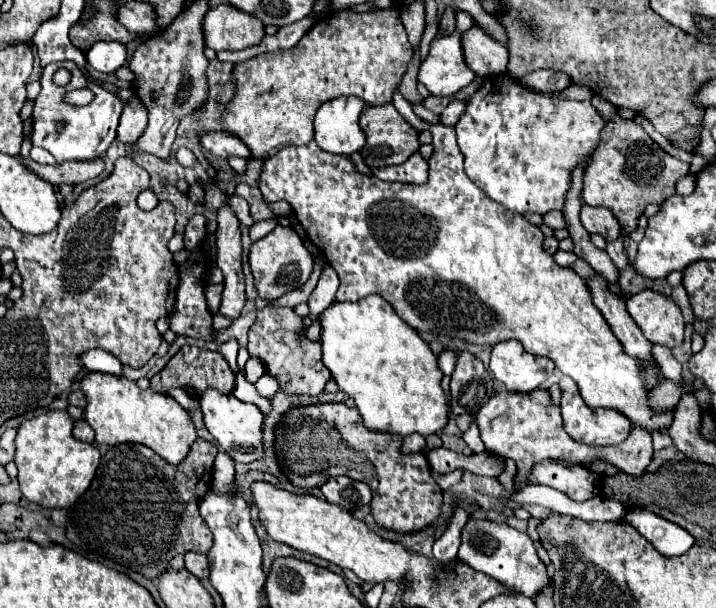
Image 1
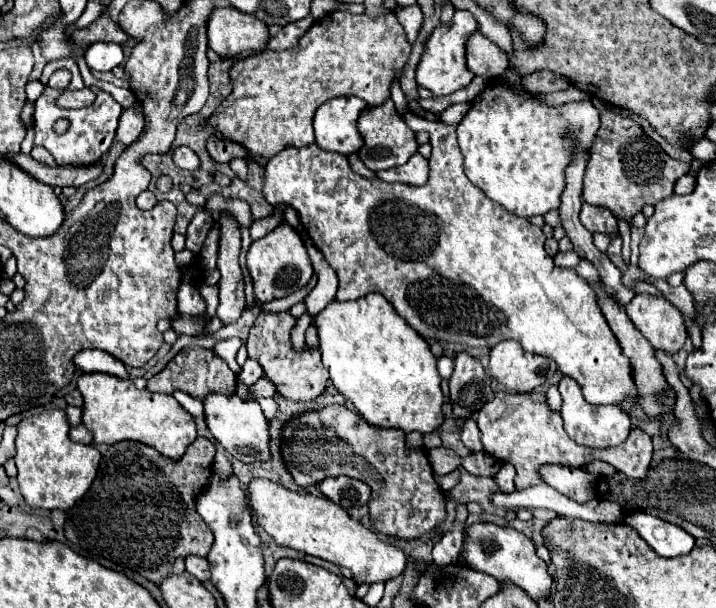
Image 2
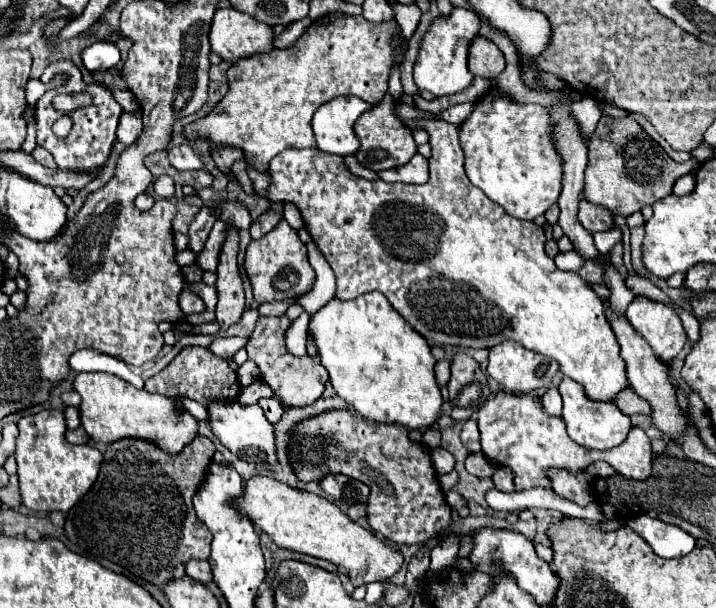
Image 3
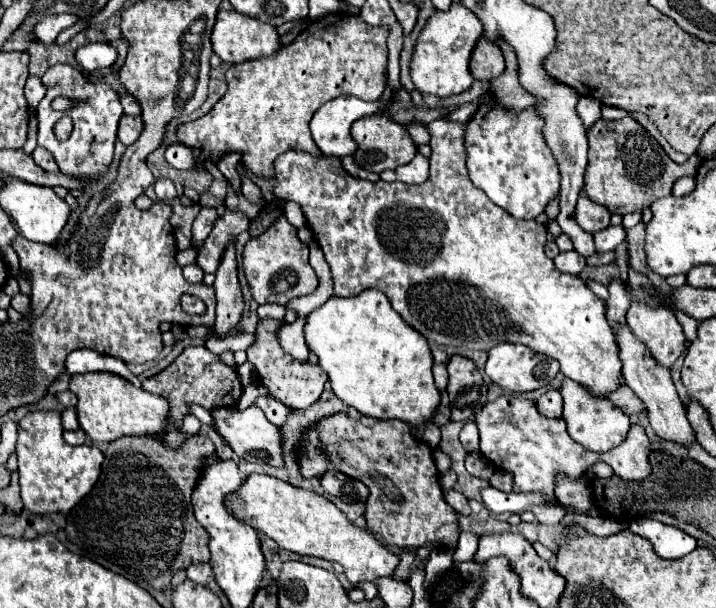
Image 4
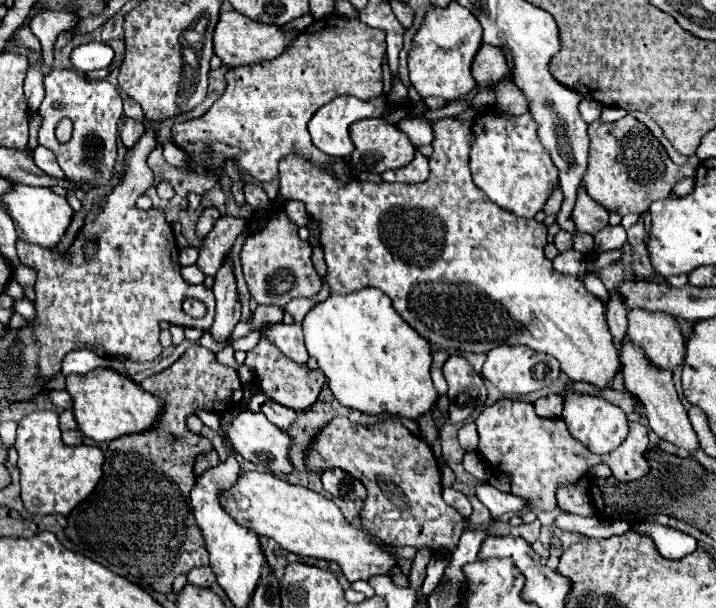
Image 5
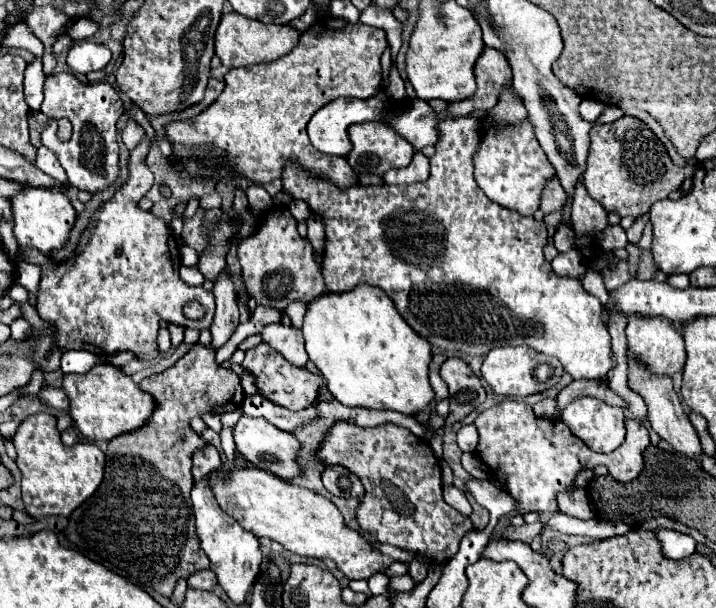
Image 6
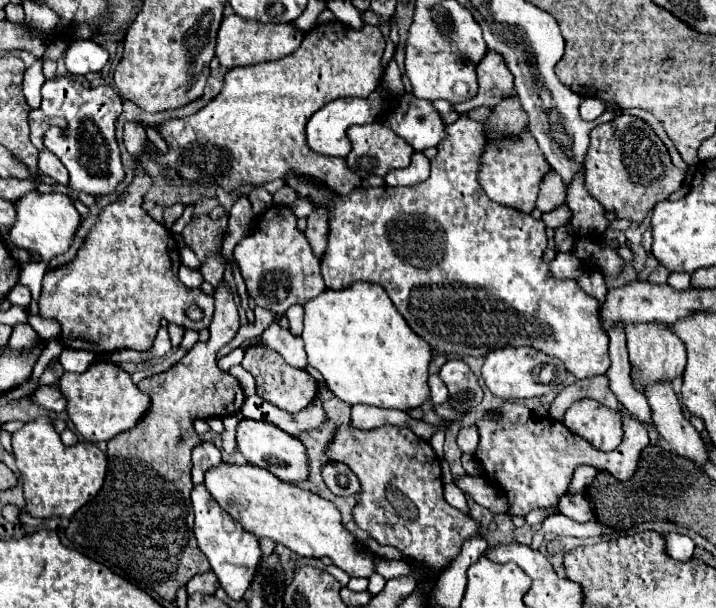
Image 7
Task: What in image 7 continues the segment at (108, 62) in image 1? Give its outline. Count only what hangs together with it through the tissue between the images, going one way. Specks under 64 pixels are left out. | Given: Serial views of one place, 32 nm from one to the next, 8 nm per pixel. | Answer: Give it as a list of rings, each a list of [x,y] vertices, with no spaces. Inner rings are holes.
[[[74,40],[66,50],[66,68],[70,74],[88,74],[98,72],[108,62],[110,54],[100,44],[92,40]]]

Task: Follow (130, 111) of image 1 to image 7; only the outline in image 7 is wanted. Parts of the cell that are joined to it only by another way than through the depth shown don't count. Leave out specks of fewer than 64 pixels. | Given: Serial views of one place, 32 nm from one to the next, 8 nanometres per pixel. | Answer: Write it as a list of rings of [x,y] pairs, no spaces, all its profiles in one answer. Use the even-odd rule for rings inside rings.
[[[326,22],[316,24],[312,30],[304,34],[302,44],[288,56],[276,60],[276,62],[260,62],[254,66],[240,66],[232,68],[226,74],[222,92],[204,106],[198,114],[184,119],[172,119],[164,122],[158,128],[154,128],[161,137],[168,141],[168,152],[151,154],[154,146],[147,139],[146,130],[140,122],[126,122],[124,126],[124,146],[128,152],[134,154],[148,154],[151,158],[166,168],[176,170],[186,180],[202,180],[216,186],[222,186],[226,190],[238,192],[244,184],[246,186],[264,186],[276,178],[286,176],[288,172],[298,172],[302,176],[314,176],[322,182],[326,182],[332,190],[340,194],[348,194],[350,190],[360,186],[360,178],[348,168],[344,158],[324,158],[322,154],[316,154],[306,144],[306,122],[310,116],[320,110],[324,104],[344,98],[344,96],[356,96],[356,98],[368,98],[382,78],[382,52],[386,48],[384,34],[378,26],[362,26],[360,30],[344,24],[344,22]]]

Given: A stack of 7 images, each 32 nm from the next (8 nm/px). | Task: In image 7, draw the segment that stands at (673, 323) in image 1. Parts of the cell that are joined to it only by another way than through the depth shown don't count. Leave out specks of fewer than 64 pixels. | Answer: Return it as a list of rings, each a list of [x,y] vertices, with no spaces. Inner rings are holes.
[[[662,322],[628,324],[626,338],[628,338],[628,354],[630,354],[632,374],[636,378],[638,390],[642,390],[648,384],[660,382],[660,380],[672,380],[674,376],[684,372],[686,348],[684,348],[684,342],[672,332],[672,328],[668,324],[662,324]]]

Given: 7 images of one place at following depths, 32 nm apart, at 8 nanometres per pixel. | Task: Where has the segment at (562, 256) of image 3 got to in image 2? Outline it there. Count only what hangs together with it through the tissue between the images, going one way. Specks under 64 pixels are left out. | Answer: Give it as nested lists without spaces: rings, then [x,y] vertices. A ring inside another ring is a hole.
[[[558,252],[554,256],[554,262],[560,268],[576,268],[576,264],[580,262],[580,258],[576,256],[576,252]]]

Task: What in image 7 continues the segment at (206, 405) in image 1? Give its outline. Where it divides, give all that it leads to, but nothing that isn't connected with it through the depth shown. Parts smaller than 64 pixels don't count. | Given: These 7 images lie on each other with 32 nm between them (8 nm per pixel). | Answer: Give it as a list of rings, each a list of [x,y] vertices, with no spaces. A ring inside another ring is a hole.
[[[242,418],[236,426],[236,444],[238,450],[244,454],[244,458],[260,468],[266,468],[274,476],[278,476],[284,482],[296,482],[304,480],[308,476],[308,464],[306,464],[306,450],[302,442],[296,436],[286,434],[284,430],[276,428],[274,424],[266,420],[252,420],[252,418]]]

